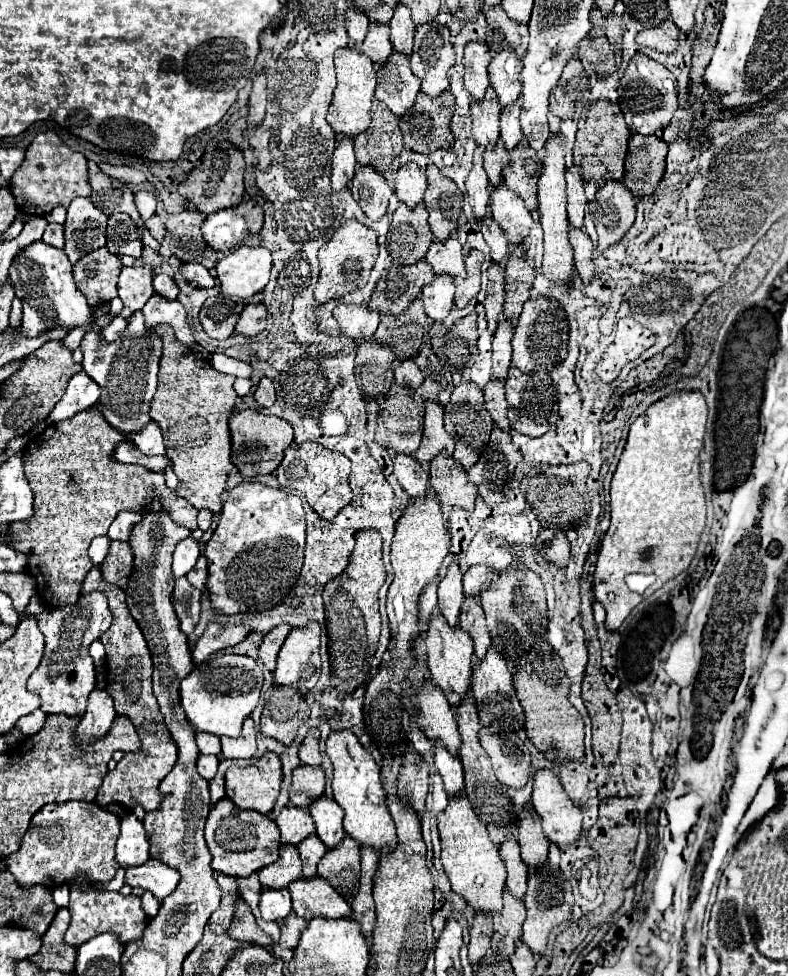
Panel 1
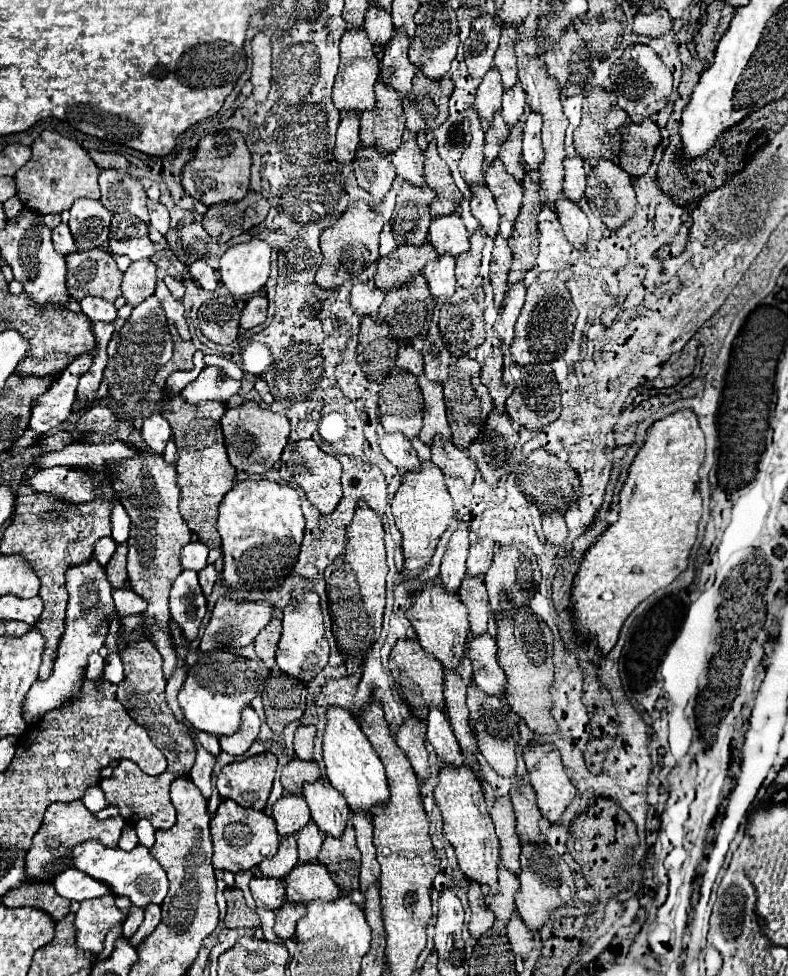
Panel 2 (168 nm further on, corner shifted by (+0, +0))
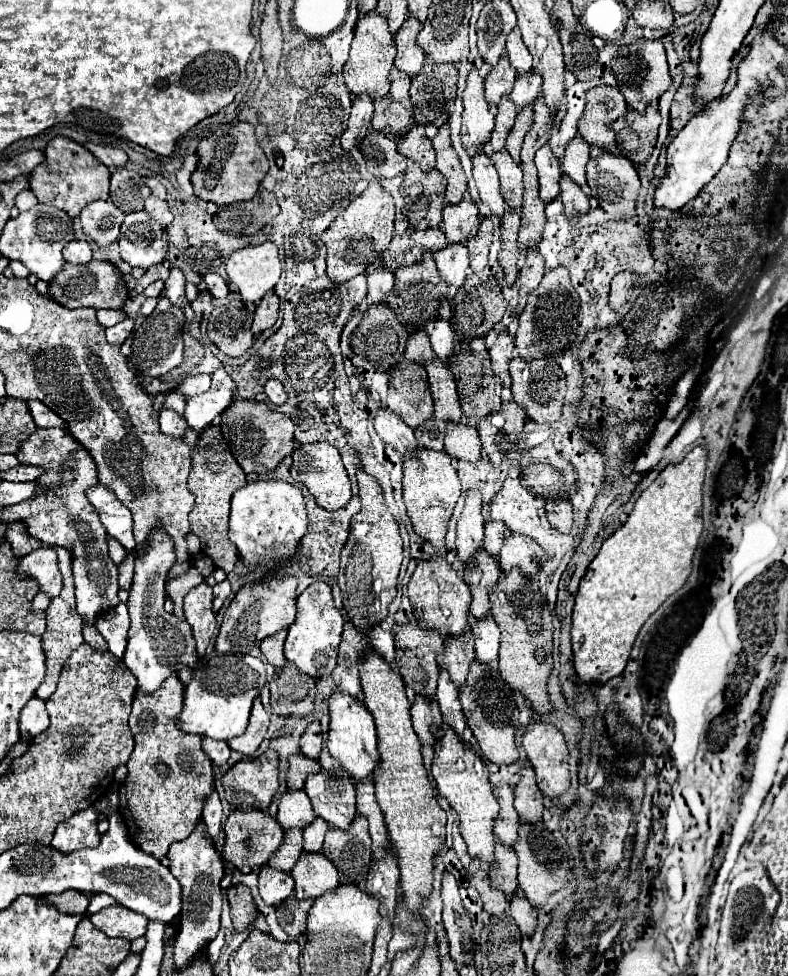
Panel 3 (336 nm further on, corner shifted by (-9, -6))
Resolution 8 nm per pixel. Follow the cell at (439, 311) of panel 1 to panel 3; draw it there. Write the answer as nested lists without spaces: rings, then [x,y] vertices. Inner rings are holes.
[[[446,245],[442,251],[434,253],[434,261],[438,265],[438,275],[446,285],[454,289],[464,285],[468,269],[466,245]]]

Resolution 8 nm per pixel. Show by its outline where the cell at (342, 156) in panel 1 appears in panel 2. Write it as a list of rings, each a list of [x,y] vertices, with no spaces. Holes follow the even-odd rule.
[[[347,111],[337,129],[335,159],[341,165],[351,163],[357,147],[359,147],[359,115],[355,111]]]

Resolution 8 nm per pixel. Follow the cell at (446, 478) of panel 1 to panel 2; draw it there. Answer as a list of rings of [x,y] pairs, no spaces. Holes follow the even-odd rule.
[[[437,435],[437,439],[433,439],[431,445],[431,461],[445,473],[445,475],[457,475],[463,477],[463,481],[467,485],[473,483],[477,467],[473,465],[469,453],[465,449],[457,449],[451,439],[441,439]]]

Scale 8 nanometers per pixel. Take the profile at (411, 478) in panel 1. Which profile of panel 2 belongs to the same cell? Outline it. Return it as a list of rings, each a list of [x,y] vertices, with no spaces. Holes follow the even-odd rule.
[[[383,433],[377,439],[383,455],[399,469],[399,471],[409,471],[409,469],[417,469],[419,457],[413,449],[413,445],[409,443],[409,439],[401,433]]]

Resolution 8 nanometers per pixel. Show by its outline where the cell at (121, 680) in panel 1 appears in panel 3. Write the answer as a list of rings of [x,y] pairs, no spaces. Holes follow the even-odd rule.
[[[170,673],[154,693],[136,689],[128,721],[136,747],[126,763],[128,777],[118,793],[118,811],[128,827],[132,843],[156,859],[162,859],[174,841],[182,841],[192,833],[202,813],[204,797],[212,789],[212,761],[202,751],[202,737],[190,735],[178,727],[182,705],[184,685],[176,673]],[[156,761],[164,761],[170,767],[166,779],[160,779],[156,773]]]

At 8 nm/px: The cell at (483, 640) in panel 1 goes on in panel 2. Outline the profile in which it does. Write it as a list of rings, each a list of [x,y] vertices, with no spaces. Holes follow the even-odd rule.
[[[465,575],[465,579],[461,581],[461,591],[457,591],[457,595],[469,611],[471,633],[473,635],[485,633],[489,619],[489,603],[487,603],[487,589],[483,583],[483,575],[477,577]]]

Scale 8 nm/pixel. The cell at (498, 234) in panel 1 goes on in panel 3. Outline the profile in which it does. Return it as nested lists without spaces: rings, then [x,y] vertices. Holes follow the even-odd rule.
[[[482,151],[472,159],[472,163],[474,163],[474,181],[476,181],[482,203],[490,207],[492,215],[502,217],[504,215],[504,199],[500,195],[498,173],[496,173],[492,161]]]

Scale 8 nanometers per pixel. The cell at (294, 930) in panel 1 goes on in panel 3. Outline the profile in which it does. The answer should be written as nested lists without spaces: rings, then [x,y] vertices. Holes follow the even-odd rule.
[[[288,897],[282,905],[276,907],[278,923],[290,937],[298,937],[306,931],[306,917],[308,917],[312,903],[314,903],[312,899],[300,901],[296,897]]]

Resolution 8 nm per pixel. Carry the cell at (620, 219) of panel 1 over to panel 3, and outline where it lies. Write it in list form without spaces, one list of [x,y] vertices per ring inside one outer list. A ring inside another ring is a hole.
[[[606,153],[592,157],[588,167],[588,187],[592,197],[610,217],[632,217],[640,191],[636,167],[620,155]]]

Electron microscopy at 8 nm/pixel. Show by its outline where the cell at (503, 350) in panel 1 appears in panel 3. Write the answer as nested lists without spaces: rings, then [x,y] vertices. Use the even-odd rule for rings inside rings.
[[[528,251],[526,253],[526,265],[522,265],[520,273],[518,273],[518,293],[520,293],[520,301],[518,301],[518,307],[514,311],[514,317],[518,317],[526,305],[526,299],[528,295],[538,287],[540,279],[544,275],[544,259],[540,257],[538,251]]]

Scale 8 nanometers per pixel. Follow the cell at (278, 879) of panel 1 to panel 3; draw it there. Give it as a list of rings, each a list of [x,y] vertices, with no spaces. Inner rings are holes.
[[[290,829],[284,833],[284,841],[278,849],[278,853],[270,859],[270,867],[290,873],[292,867],[296,865],[296,861],[302,855],[302,831],[298,829]]]

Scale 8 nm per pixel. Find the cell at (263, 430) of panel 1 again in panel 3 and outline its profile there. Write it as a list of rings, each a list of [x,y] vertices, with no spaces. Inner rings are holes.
[[[232,401],[230,409],[222,413],[220,419],[222,435],[230,445],[232,455],[244,473],[268,473],[278,467],[278,463],[294,451],[294,423],[290,415],[272,411],[260,401]]]

